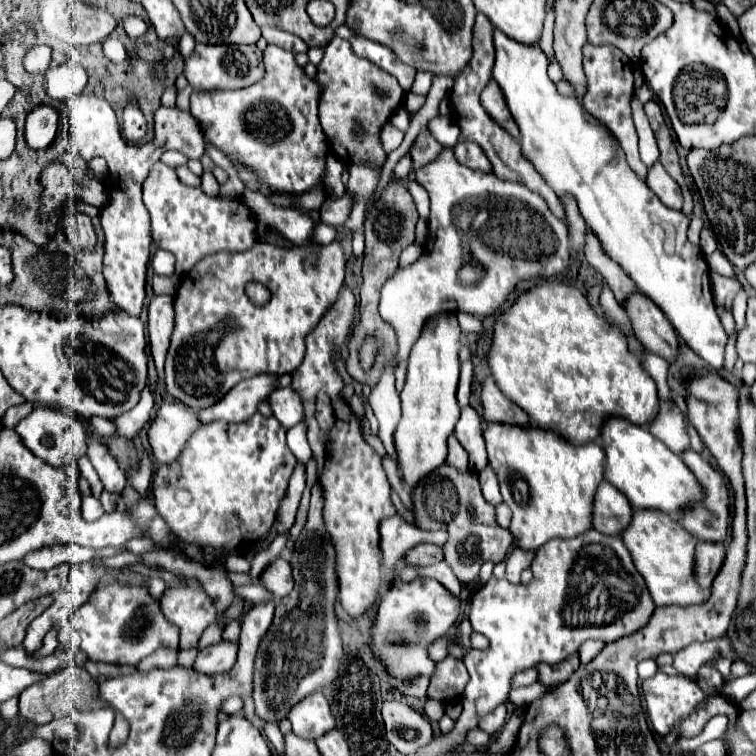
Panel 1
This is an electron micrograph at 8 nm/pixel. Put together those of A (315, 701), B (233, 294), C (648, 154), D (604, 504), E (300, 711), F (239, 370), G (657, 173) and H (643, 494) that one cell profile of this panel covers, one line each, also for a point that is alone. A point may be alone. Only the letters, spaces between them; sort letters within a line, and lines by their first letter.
A E
B F
C
D
G
H

